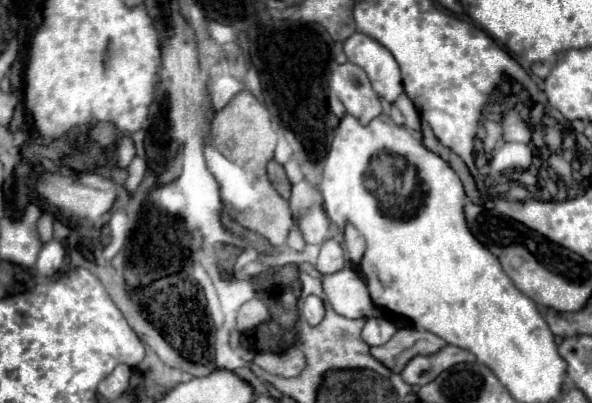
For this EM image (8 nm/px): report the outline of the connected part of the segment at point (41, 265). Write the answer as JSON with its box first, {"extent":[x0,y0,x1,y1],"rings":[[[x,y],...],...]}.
{"extent":[34,240,66,276],"rings":[[[52,240],[52,242],[48,242],[48,244],[42,246],[34,268],[36,268],[36,272],[38,272],[40,276],[54,276],[54,274],[62,268],[64,256],[66,256],[64,246],[62,246],[60,242]]]}

